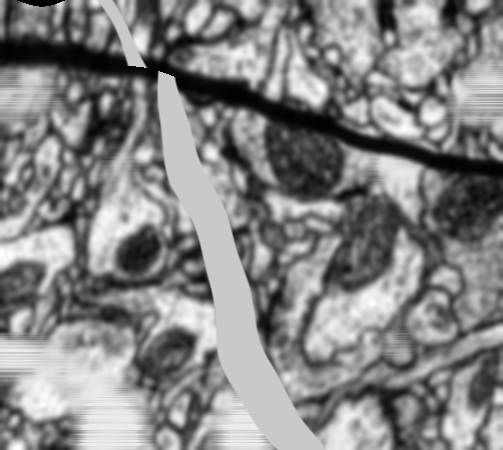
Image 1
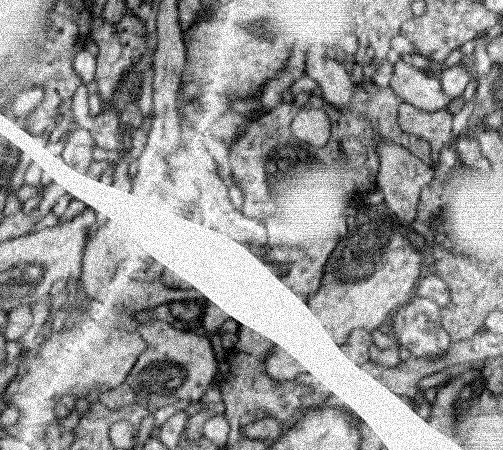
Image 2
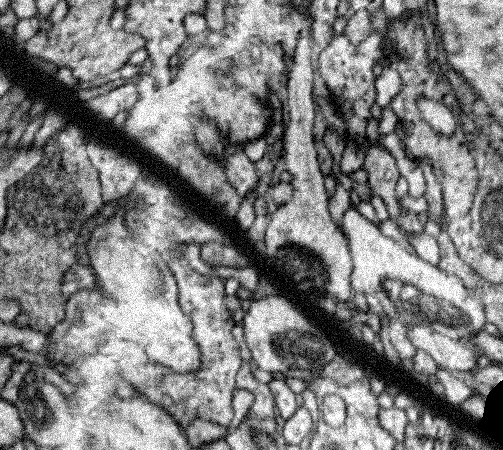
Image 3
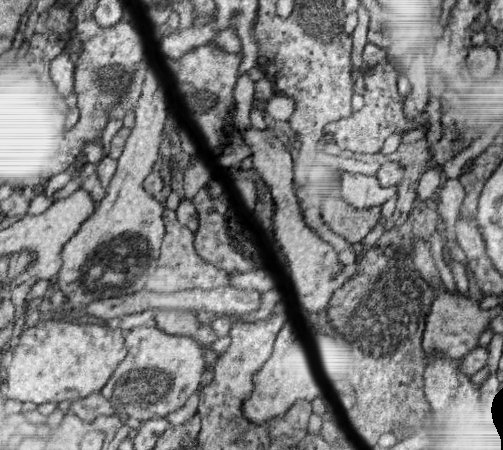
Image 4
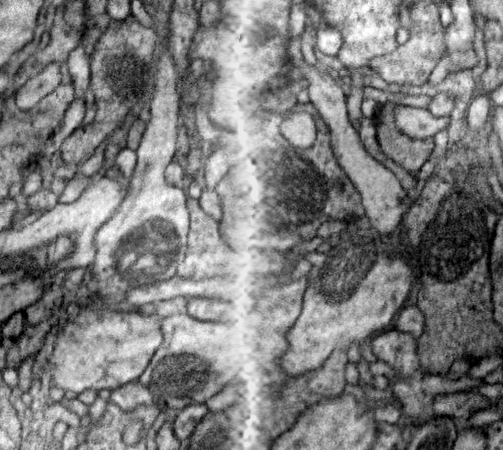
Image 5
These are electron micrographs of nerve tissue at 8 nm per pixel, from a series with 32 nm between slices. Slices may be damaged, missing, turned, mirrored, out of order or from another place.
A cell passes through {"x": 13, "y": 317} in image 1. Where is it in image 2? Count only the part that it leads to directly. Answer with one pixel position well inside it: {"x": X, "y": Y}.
{"x": 20, "y": 320}

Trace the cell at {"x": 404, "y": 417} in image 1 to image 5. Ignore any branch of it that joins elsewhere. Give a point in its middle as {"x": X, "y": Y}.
{"x": 391, "y": 435}

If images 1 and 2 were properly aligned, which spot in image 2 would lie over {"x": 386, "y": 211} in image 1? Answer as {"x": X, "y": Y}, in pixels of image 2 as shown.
{"x": 383, "y": 219}

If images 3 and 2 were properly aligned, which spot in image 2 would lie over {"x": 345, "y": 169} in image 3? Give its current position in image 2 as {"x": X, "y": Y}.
{"x": 116, "y": 151}

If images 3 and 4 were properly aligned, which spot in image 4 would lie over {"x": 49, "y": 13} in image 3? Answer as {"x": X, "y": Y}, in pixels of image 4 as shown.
{"x": 414, "y": 89}

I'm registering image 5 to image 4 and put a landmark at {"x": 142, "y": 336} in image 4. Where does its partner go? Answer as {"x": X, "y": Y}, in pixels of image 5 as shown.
{"x": 176, "y": 322}

